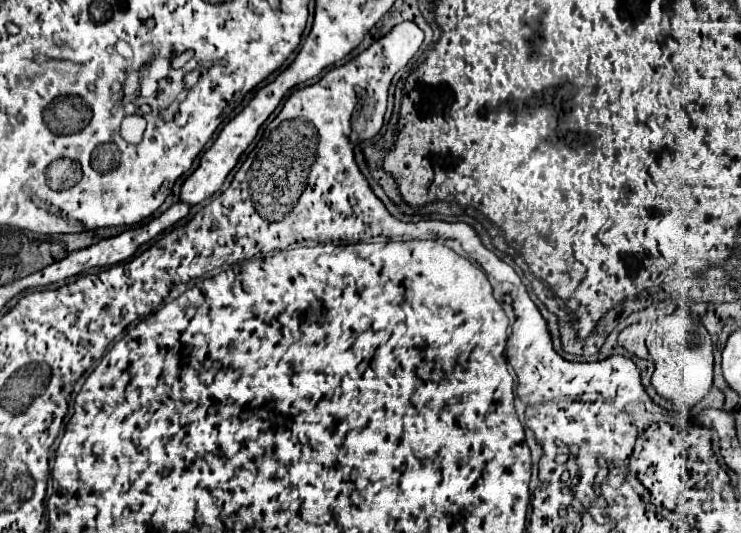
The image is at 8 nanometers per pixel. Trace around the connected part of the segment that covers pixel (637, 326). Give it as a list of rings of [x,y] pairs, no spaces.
[[[634,323],[634,325],[628,325],[626,329],[622,329],[622,339],[626,343],[626,349],[632,349],[638,357],[646,357],[648,355],[648,349],[644,345],[646,333],[648,333],[646,323]]]

